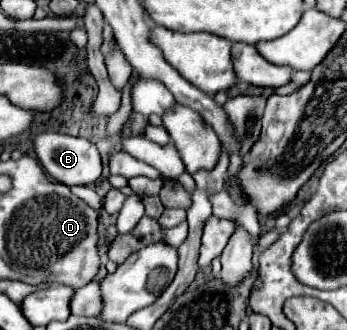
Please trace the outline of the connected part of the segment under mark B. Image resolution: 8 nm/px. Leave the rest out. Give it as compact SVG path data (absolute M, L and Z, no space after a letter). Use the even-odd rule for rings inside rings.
M44 132L38 134L34 138L34 150L36 150L36 158L38 162L44 166L44 170L58 182L66 184L66 186L74 186L74 184L94 184L100 174L102 174L102 160L100 160L100 152L98 148L84 140L84 138L74 138L74 136L66 136L66 134L54 134L54 132Z

